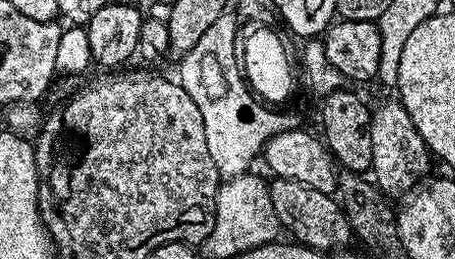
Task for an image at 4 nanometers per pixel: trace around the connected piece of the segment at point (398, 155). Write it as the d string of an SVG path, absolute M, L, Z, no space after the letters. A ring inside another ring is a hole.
M392 99L383 101L371 112L373 115L371 118L371 158L373 159L371 176L386 197L397 198L409 192L422 178L430 175L431 153L423 142L419 130L415 130L415 122L411 122L411 114L407 114L400 99Z

